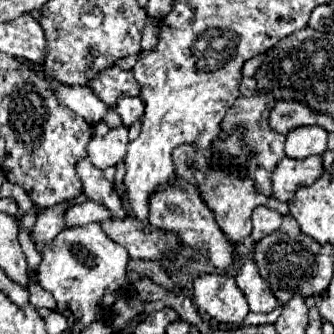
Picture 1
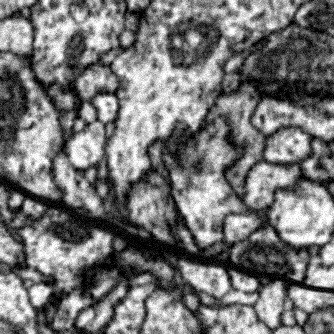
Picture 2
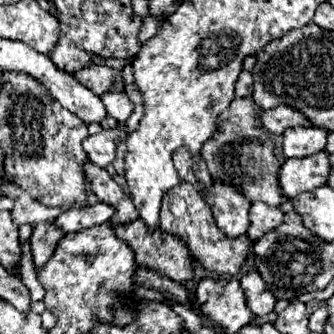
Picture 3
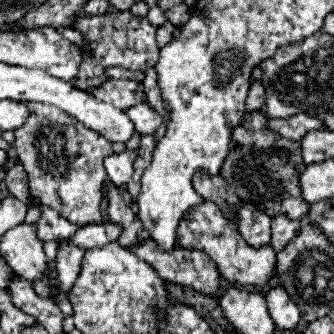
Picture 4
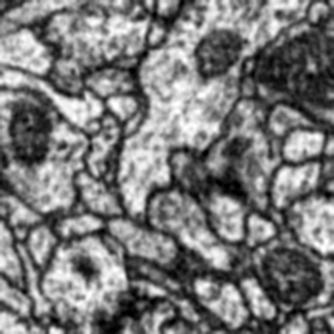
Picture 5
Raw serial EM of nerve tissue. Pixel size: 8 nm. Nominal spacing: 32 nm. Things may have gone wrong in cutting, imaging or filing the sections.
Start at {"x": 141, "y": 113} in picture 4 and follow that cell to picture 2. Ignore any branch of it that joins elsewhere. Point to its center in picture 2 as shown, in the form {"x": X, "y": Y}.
{"x": 107, "y": 105}

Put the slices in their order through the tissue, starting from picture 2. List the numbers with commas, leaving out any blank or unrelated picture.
2, 1, 5, 3, 4

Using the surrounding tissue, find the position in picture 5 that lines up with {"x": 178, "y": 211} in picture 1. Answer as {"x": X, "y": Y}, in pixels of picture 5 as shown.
{"x": 173, "y": 211}

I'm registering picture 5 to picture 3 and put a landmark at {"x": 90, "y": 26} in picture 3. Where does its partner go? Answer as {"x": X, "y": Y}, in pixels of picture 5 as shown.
{"x": 94, "y": 28}

